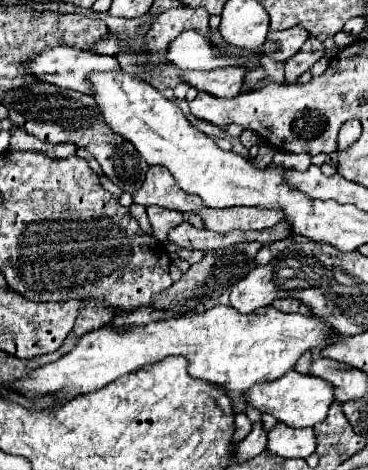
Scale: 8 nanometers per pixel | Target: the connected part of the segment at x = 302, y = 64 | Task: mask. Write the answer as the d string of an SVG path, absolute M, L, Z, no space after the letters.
M319 51L316 53L298 52L298 54L294 54L290 60L286 60L286 82L288 82L288 84L294 84L300 74L304 74L306 70L310 70L310 66L312 66L316 60L325 56L331 58L333 53Z

